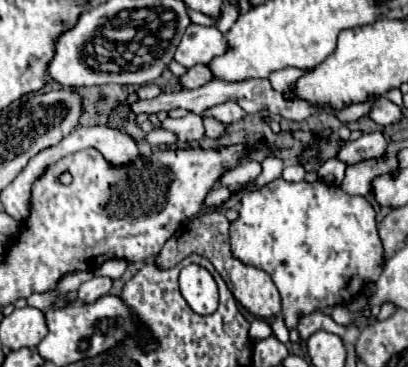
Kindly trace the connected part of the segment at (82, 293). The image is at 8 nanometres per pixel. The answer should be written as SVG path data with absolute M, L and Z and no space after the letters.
M95 276L95 278L91 278L89 282L83 282L83 284L79 286L79 300L81 300L83 304L95 304L101 296L109 294L111 286L113 286L113 280L111 280L111 278Z

